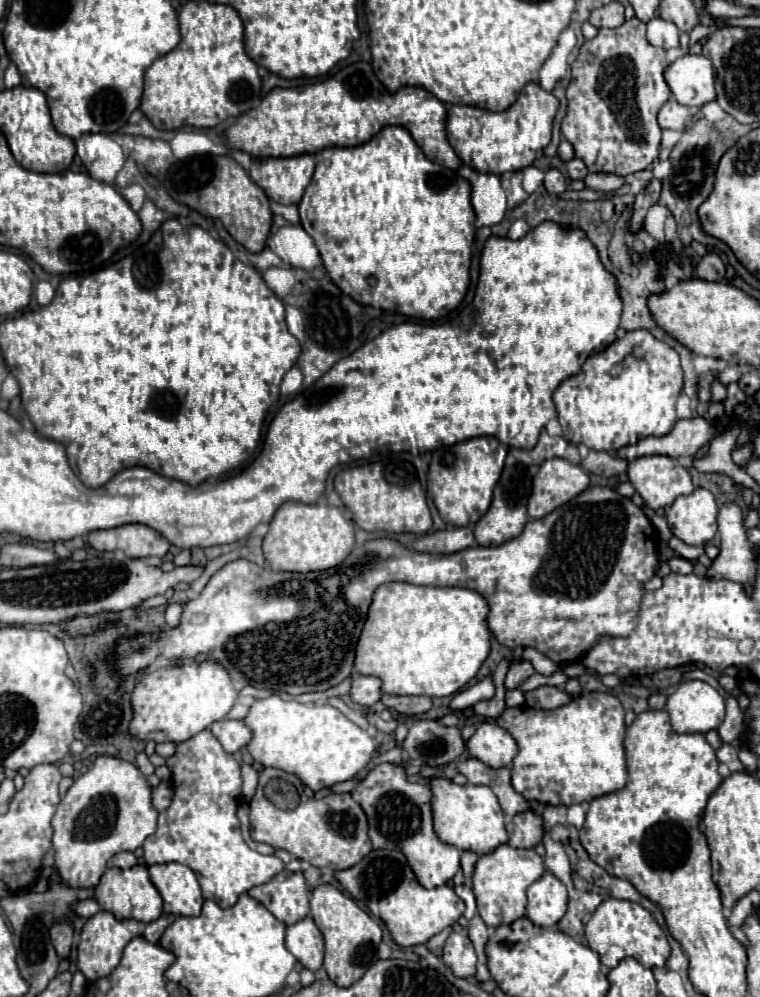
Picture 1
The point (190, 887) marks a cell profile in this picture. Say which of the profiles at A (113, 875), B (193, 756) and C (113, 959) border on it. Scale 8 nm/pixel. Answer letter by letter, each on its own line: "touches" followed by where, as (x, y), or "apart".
A: touches (156, 888)
B: touches (188, 867)
C: apart

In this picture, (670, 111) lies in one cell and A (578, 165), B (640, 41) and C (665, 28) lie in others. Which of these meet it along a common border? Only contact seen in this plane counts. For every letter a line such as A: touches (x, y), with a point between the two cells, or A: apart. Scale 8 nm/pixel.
A: apart
B: touches (658, 112)
C: apart

